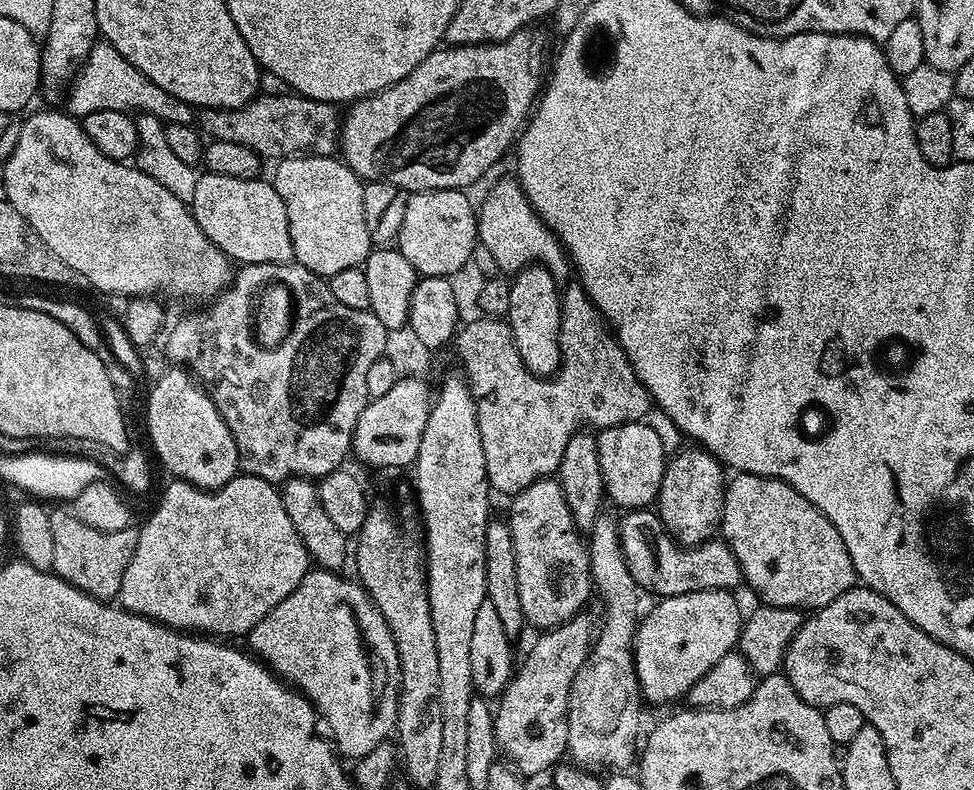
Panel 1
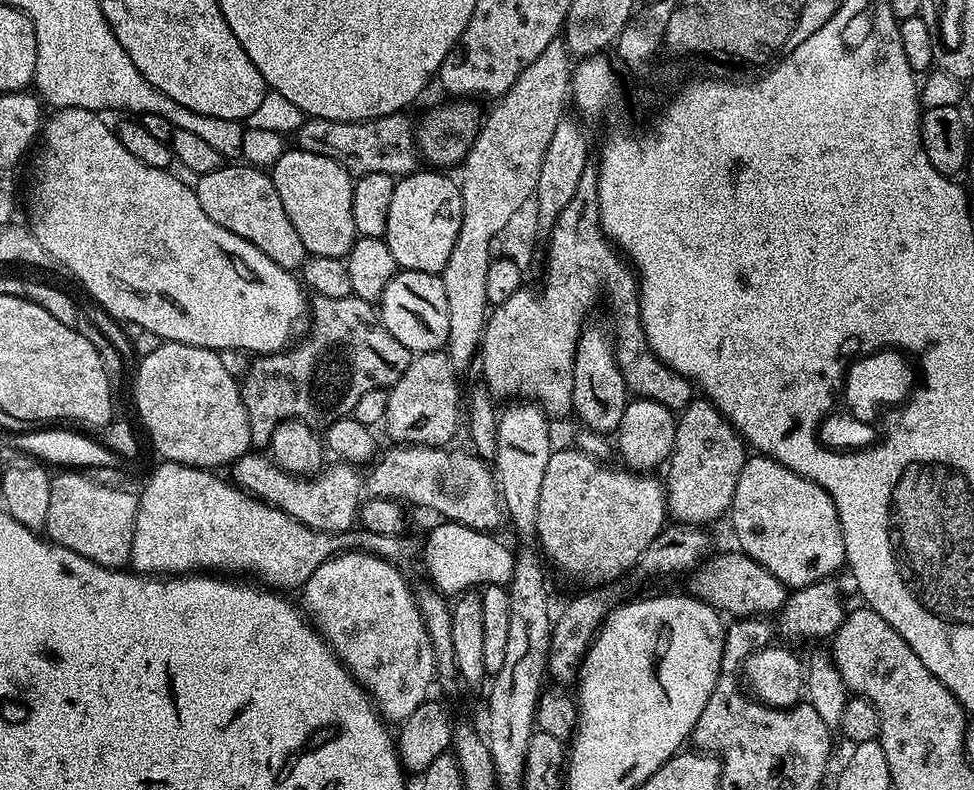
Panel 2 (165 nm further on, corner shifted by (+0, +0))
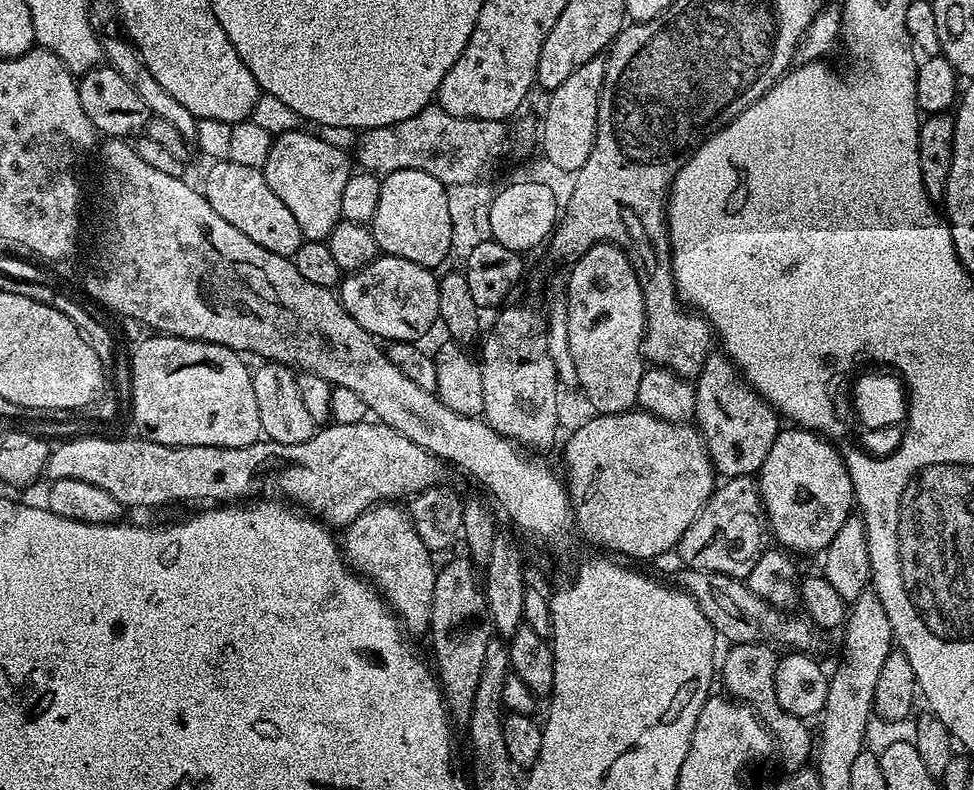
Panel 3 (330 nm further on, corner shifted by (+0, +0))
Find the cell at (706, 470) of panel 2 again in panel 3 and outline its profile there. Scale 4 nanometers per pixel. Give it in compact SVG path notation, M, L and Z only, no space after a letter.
M720 350L708 353L704 369L695 377L694 387L694 424L704 439L704 445L708 447L713 469L724 478L755 477L762 462L766 462L766 454L770 454L770 446L774 446L774 438L782 430L782 420L776 409L771 408L752 389L736 365Z

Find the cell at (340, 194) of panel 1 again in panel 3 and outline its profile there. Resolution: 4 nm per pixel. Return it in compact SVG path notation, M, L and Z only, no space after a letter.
M304 131L282 133L275 137L262 171L266 182L270 185L270 190L274 190L274 194L282 198L286 210L294 214L294 222L298 222L298 230L302 230L305 240L327 241L334 226L342 219L342 190L353 174L354 164L347 151L330 146L311 131L310 133Z

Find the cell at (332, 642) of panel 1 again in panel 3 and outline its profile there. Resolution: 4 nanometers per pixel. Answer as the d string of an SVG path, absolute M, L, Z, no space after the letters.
M381 502L366 509L343 529L342 551L352 571L370 578L372 587L384 597L409 633L429 631L438 568L435 563L432 565L433 553L418 538L414 522L399 503Z

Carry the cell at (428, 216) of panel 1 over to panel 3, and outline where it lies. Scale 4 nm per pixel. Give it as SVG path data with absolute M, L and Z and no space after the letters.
M394 170L383 177L378 194L378 210L374 210L374 218L370 225L374 234L374 242L378 242L381 253L385 256L406 258L406 262L414 262L423 268L439 269L444 259L448 260L451 250L451 222L448 188L438 178L426 174L422 170Z

